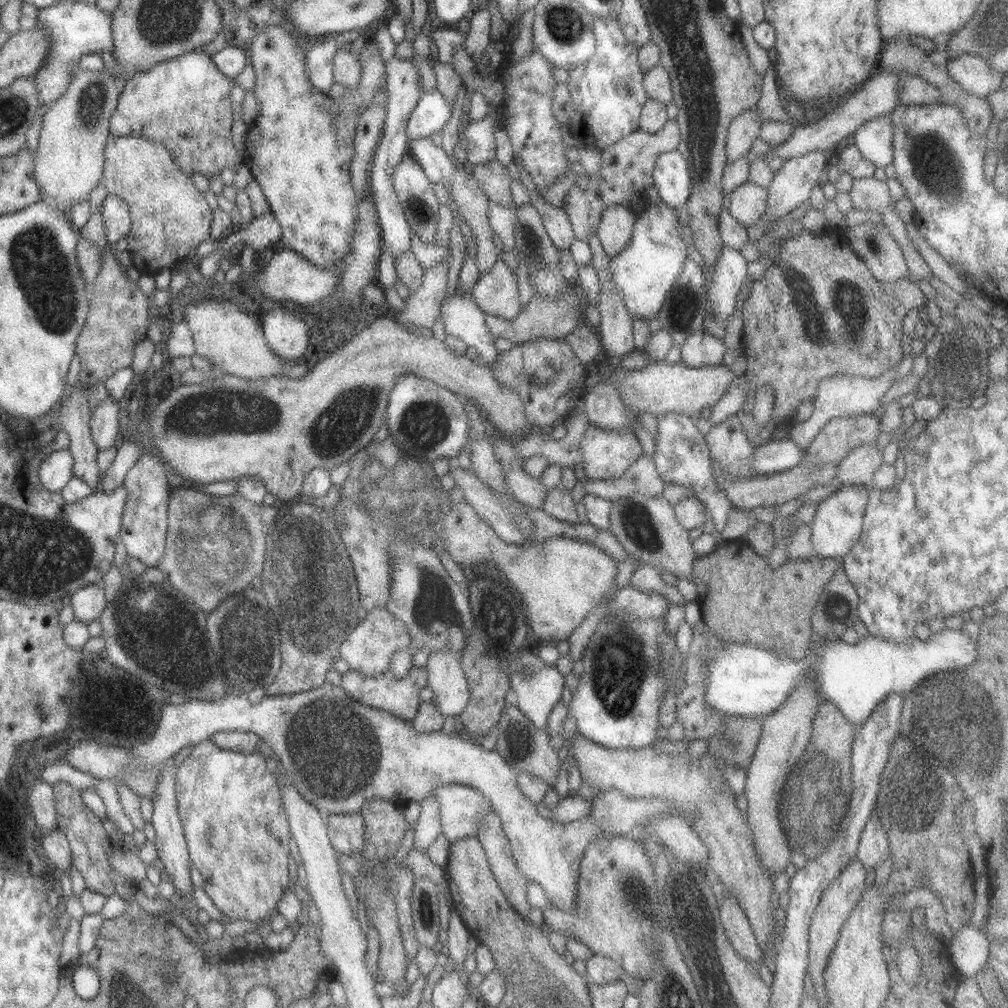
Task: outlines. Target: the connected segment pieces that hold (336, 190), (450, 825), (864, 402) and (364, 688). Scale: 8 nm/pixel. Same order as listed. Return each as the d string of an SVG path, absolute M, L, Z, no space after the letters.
M277 22L267 23L247 46L249 64L255 76L252 92L259 105L256 118L247 125L243 164L259 185L270 213L280 226L280 242L317 269L331 269L349 251L356 226L358 198L350 183L349 165L353 156L353 138L358 115L372 102L374 94L385 86L385 64L375 42L367 42L358 52L359 80L353 90L344 89L340 99L333 100L326 93L311 86L305 74L305 52L309 45L297 42L280 28Z
M446 784L432 788L428 794L437 803L440 830L449 843L473 837L478 822L490 810L485 800L474 788L461 784Z
M895 368L883 371L879 376L863 378L856 375L833 376L820 380L815 388L811 404L813 411L804 421L794 422L790 426L787 437L800 449L804 449L811 439L822 429L822 426L833 418L839 416L875 415L879 411L879 400L894 380Z
M412 666L403 678L394 678L390 670L375 676L365 676L349 669L341 674L339 686L359 704L368 705L369 708L379 708L410 722L420 703L418 692L426 686L426 670Z

